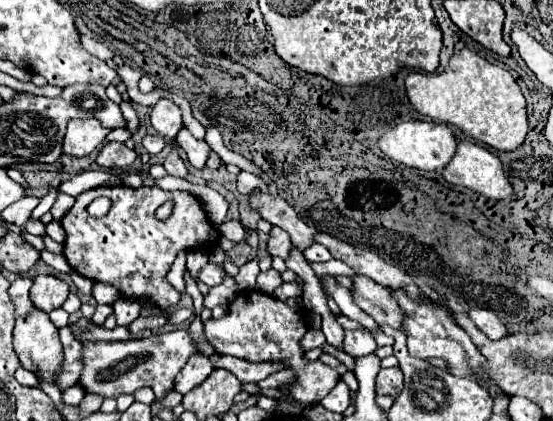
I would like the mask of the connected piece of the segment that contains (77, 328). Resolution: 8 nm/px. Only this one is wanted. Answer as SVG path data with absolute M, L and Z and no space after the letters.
M81 317L75 323L69 323L69 329L71 329L73 337L81 343L87 343L87 341L127 341L127 339L131 339L127 327L105 329L103 325L97 325L87 317Z

